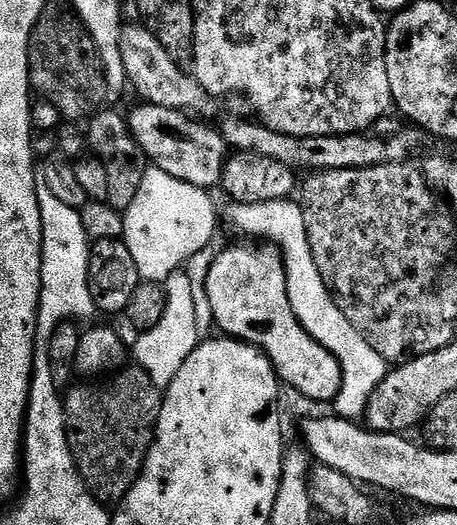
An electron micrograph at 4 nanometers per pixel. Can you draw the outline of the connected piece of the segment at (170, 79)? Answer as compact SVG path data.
M138 25L135 29L122 28L120 49L119 59L125 67L125 73L140 97L146 100L146 104L163 106L164 109L178 109L184 113L195 111L207 117L218 113L220 100L206 93L191 75L185 73L180 64L174 61L176 58L163 47L160 38L151 35L144 26Z

